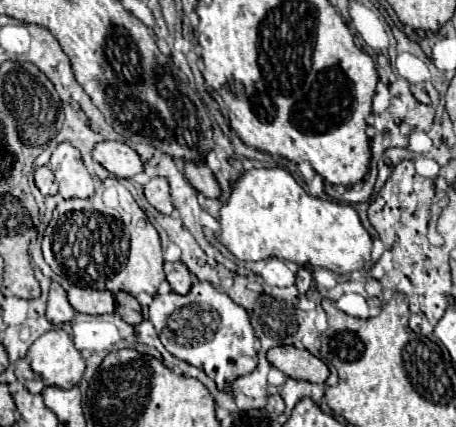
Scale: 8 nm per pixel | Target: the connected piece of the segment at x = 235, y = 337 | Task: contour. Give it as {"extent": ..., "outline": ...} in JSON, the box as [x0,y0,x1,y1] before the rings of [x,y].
{"extent":[149,281,257,391],"outline":[[[209,281],[193,283],[187,295],[155,295],[149,305],[149,321],[171,355],[203,369],[221,391],[231,391],[235,379],[249,375],[257,367],[255,331],[247,311],[229,295],[217,291]]]}

